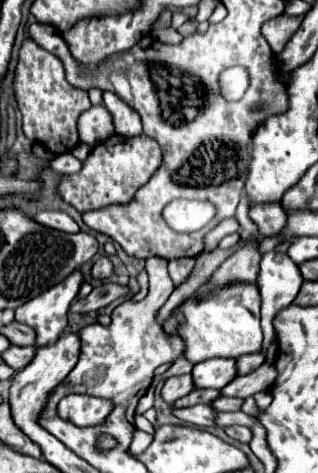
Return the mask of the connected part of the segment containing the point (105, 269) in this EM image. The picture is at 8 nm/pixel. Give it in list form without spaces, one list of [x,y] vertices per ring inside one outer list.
[[[99,257],[95,263],[93,263],[93,267],[91,267],[91,277],[93,279],[107,279],[109,275],[113,273],[113,263],[111,263],[111,259],[109,257]]]

